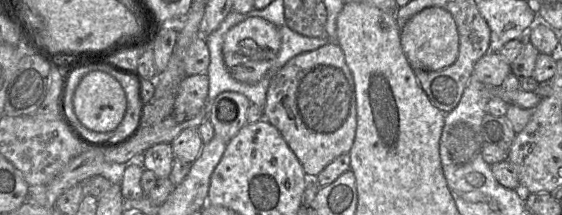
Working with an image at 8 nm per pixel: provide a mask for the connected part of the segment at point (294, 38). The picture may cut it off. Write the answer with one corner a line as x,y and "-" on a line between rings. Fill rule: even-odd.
287,25
279,27
281,35
281,46
274,59
274,64
267,71
266,75
272,75
284,66
294,56
313,51
329,42
326,37
307,37
291,30

